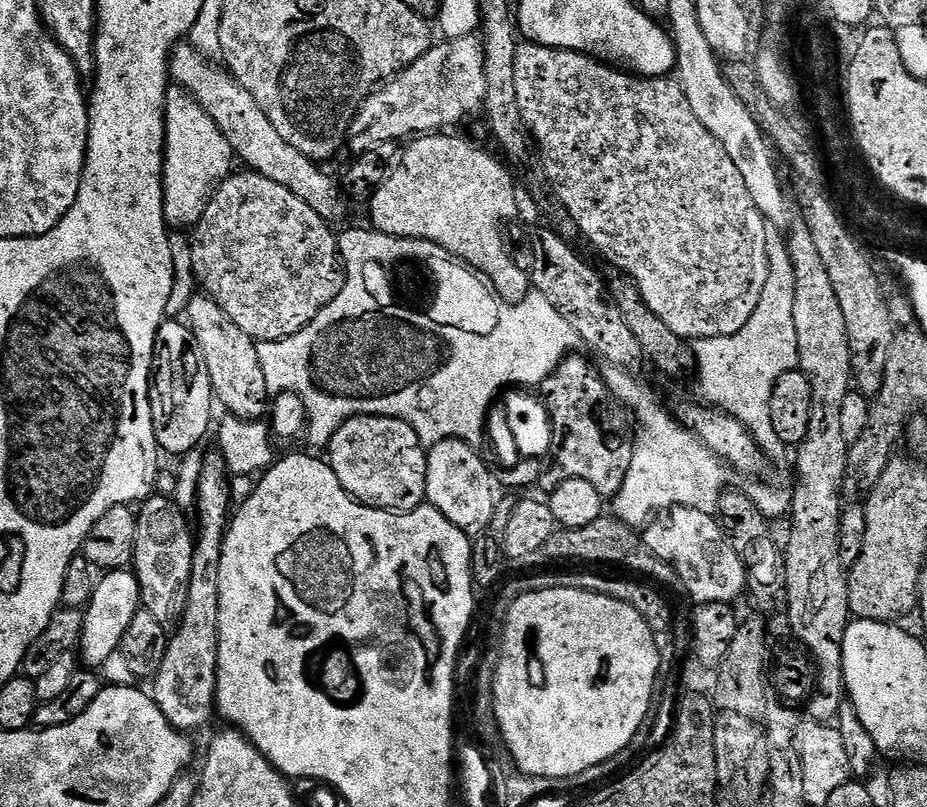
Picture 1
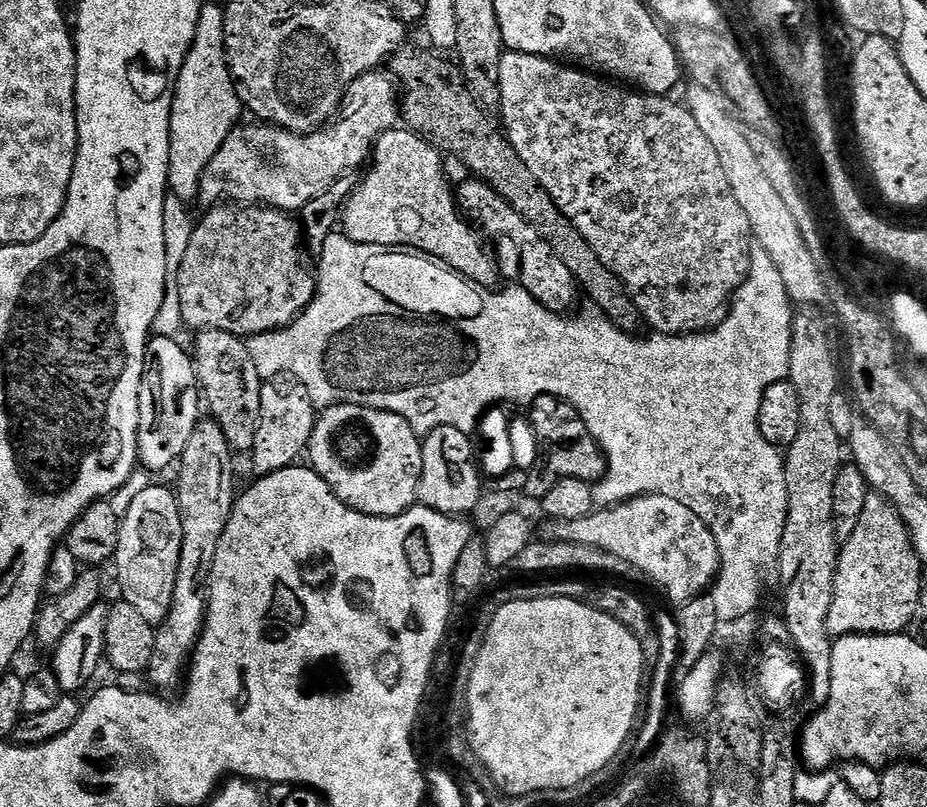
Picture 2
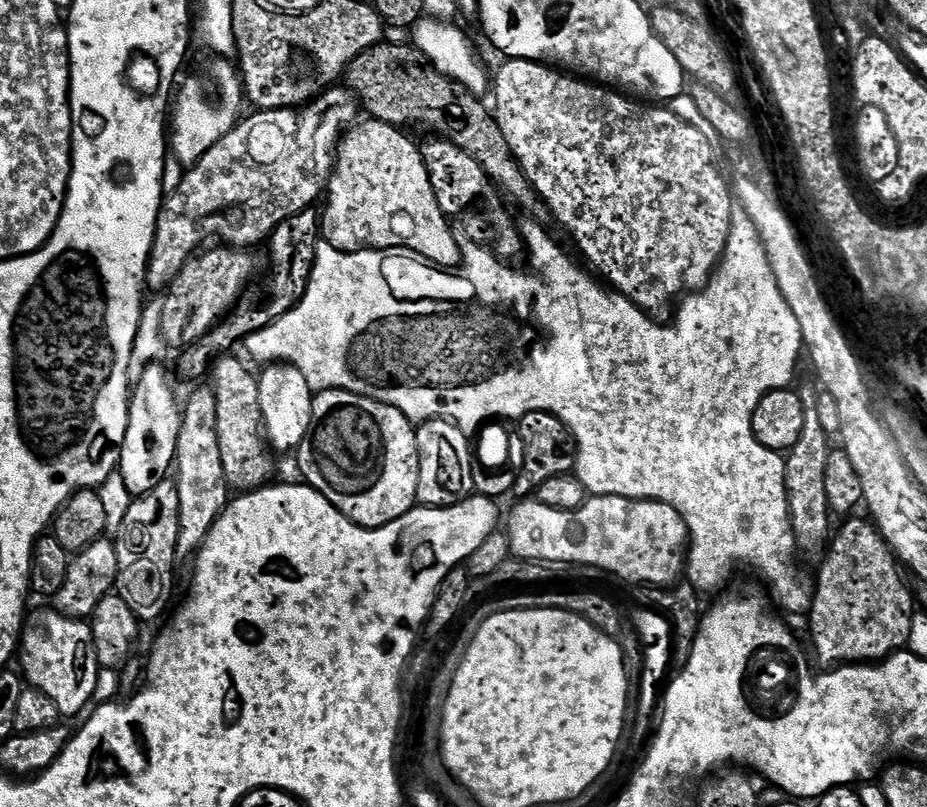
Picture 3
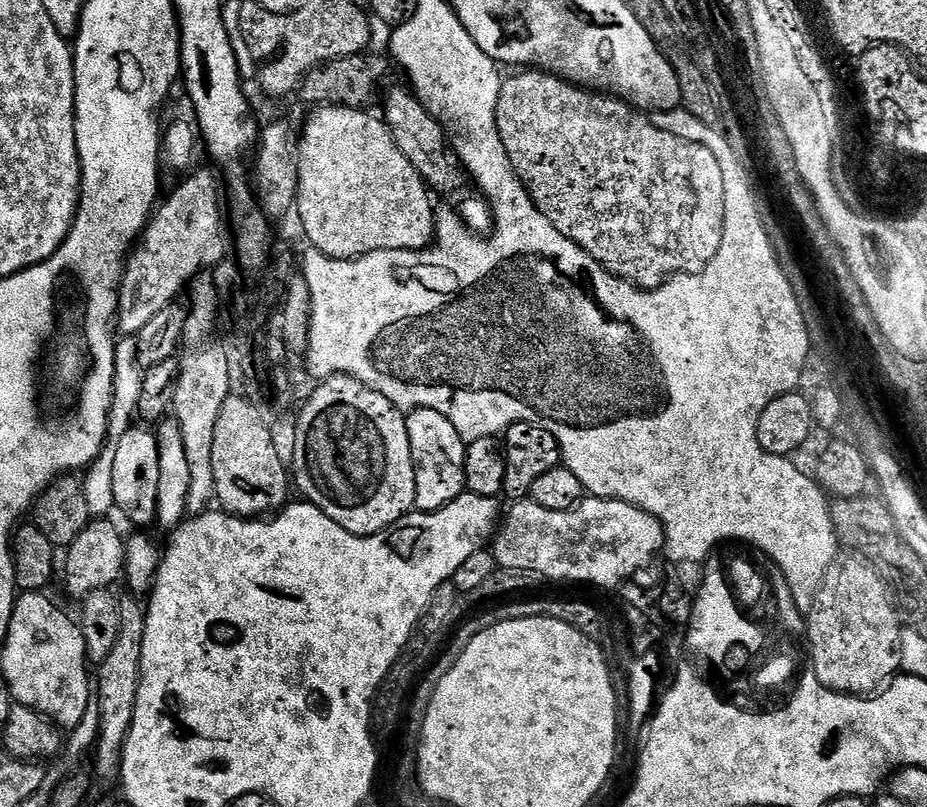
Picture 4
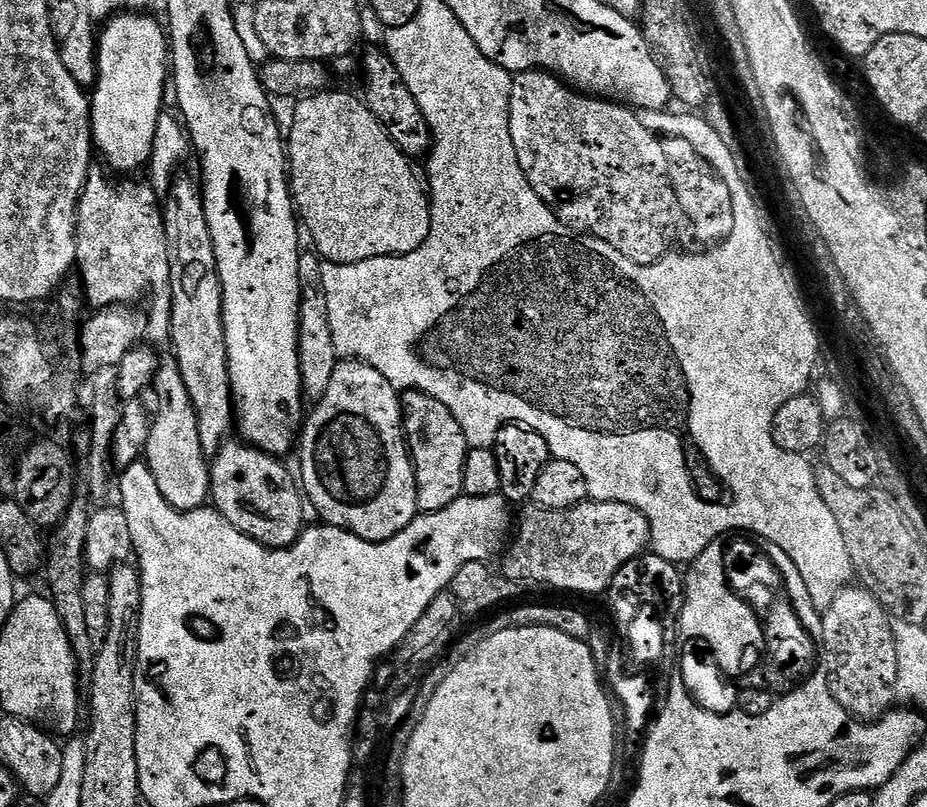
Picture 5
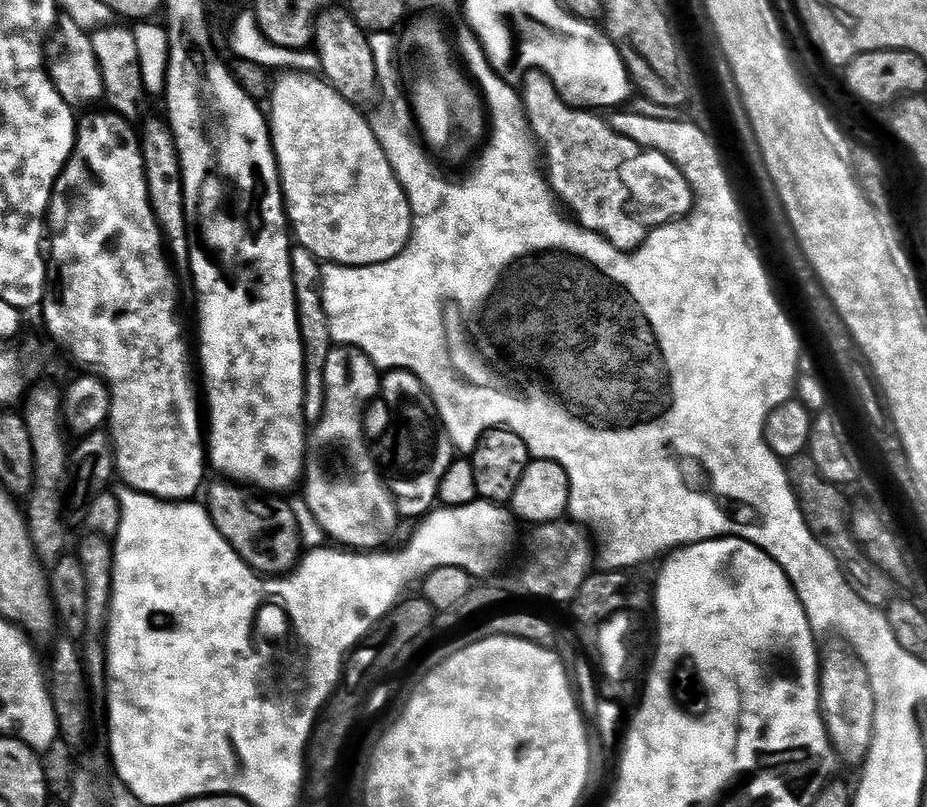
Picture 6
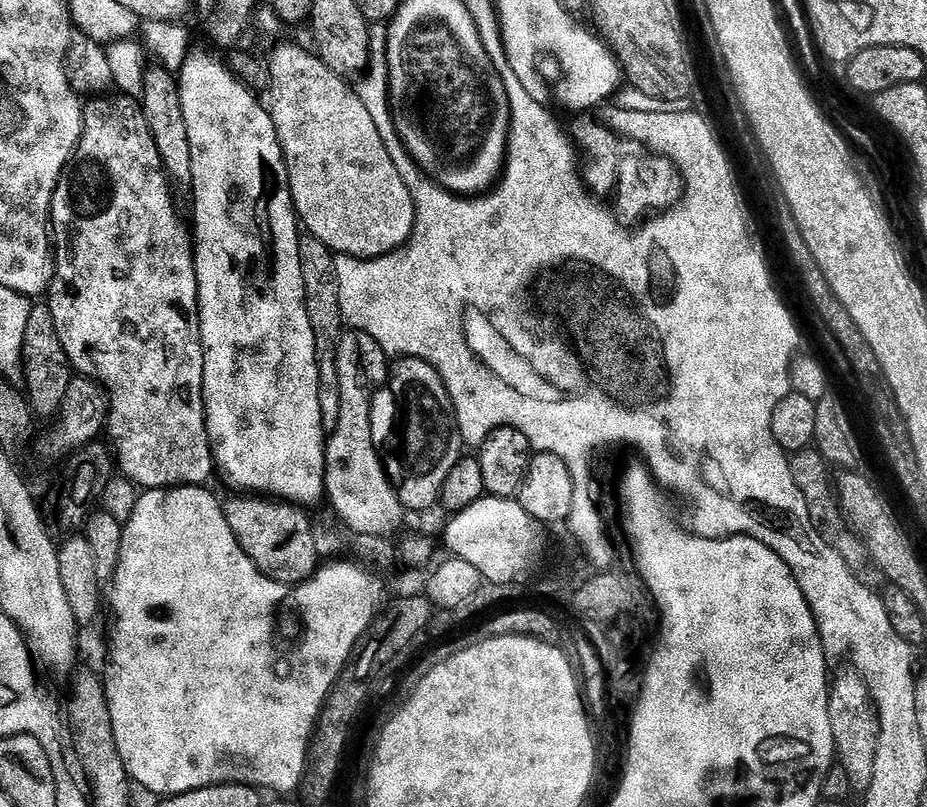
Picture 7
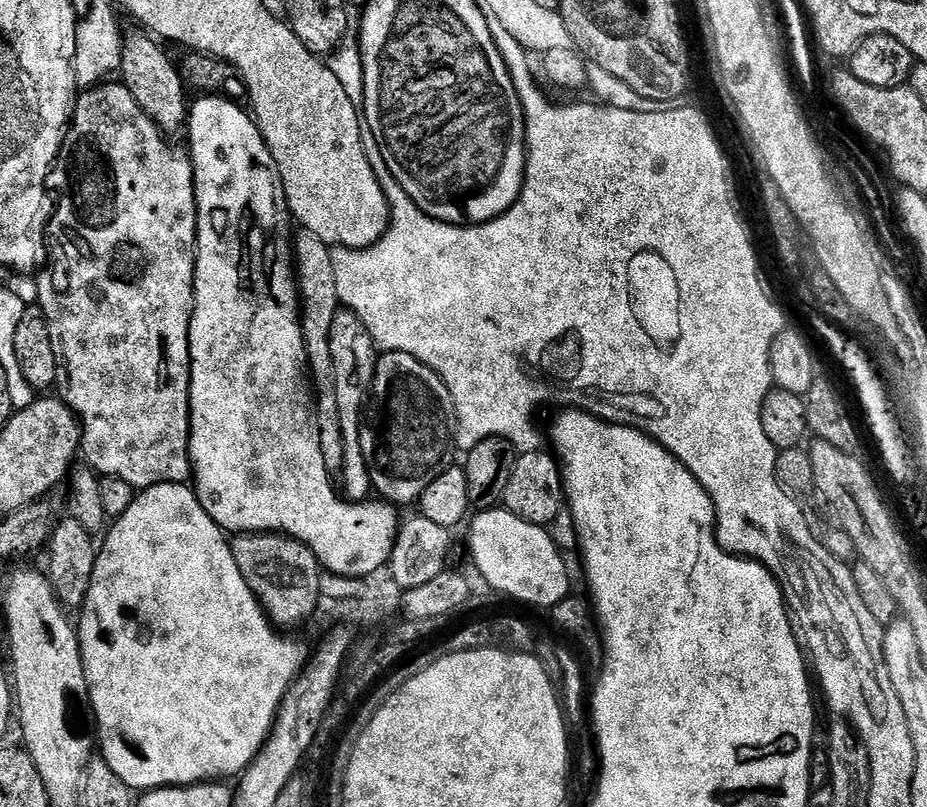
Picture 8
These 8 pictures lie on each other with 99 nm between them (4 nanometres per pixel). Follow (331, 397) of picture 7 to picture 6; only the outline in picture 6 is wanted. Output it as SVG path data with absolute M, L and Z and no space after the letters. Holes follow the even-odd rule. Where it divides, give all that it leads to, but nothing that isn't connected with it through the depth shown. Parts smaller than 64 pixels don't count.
M298 246L293 249L293 272L300 310L300 331L303 334L305 348L305 409L309 415L318 416L324 411L326 363L334 347L324 299L321 296L320 281L323 279L323 265L310 253L310 250Z

